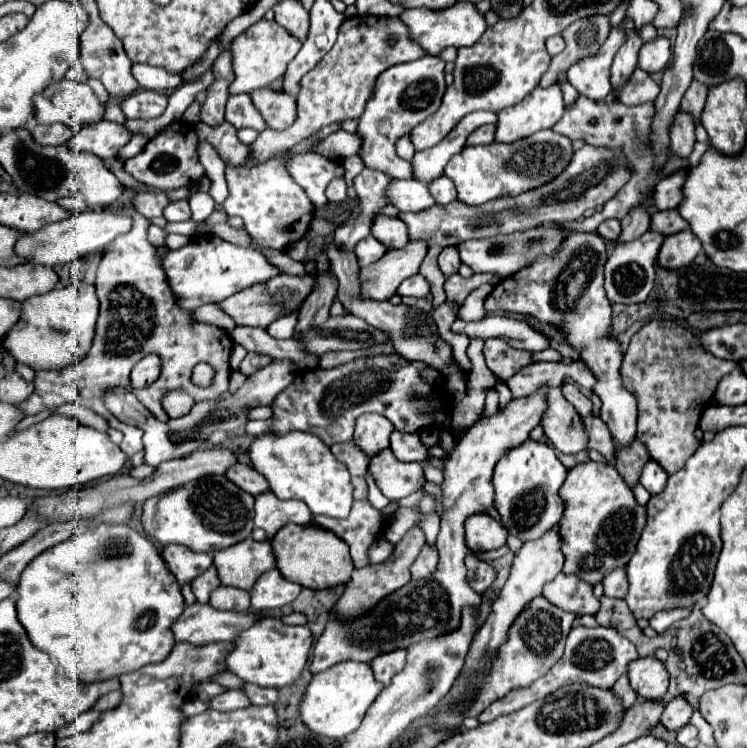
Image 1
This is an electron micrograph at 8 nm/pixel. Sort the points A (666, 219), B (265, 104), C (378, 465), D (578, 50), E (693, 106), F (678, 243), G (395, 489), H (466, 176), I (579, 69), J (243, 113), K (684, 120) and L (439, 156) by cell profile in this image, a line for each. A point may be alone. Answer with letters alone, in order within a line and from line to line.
A
B
C G
D
E
F
H
I
J
K
L

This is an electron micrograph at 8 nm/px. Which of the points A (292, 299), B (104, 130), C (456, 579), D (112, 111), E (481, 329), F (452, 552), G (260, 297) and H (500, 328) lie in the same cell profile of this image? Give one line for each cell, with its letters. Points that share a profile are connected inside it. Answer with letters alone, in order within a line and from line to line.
A G
B
C F
D
E H

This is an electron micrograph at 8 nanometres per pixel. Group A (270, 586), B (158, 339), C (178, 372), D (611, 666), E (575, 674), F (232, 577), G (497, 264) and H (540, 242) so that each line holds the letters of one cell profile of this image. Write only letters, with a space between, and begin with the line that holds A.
A
B C
D E
F
G H

